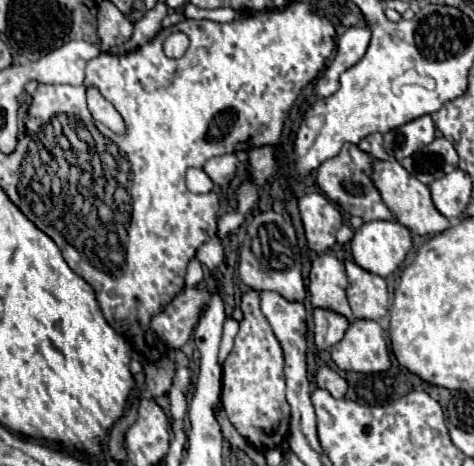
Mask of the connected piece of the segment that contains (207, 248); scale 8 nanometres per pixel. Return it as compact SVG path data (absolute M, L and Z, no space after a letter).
M214 236L210 242L202 244L202 246L198 248L198 252L196 252L196 258L198 258L202 264L206 264L208 268L218 270L220 262L224 260L224 244L222 244L222 240L220 240L218 236Z

